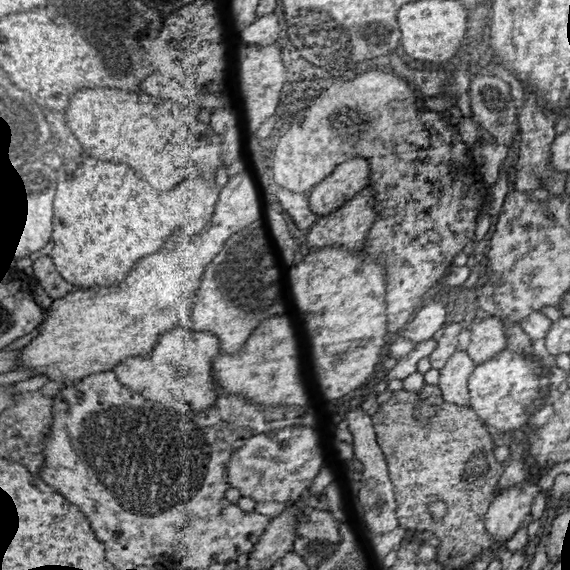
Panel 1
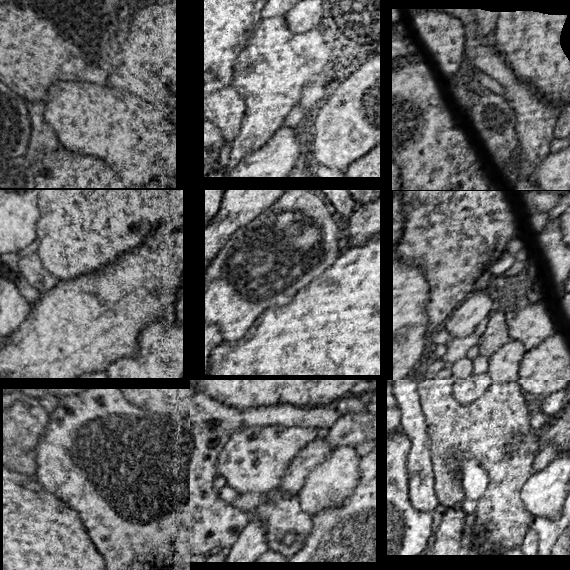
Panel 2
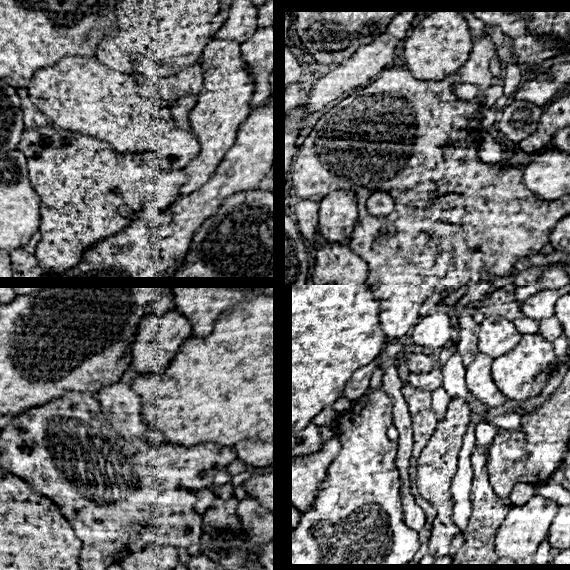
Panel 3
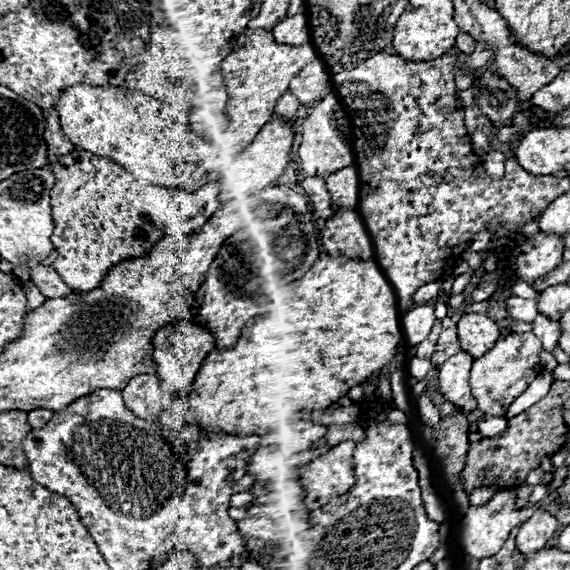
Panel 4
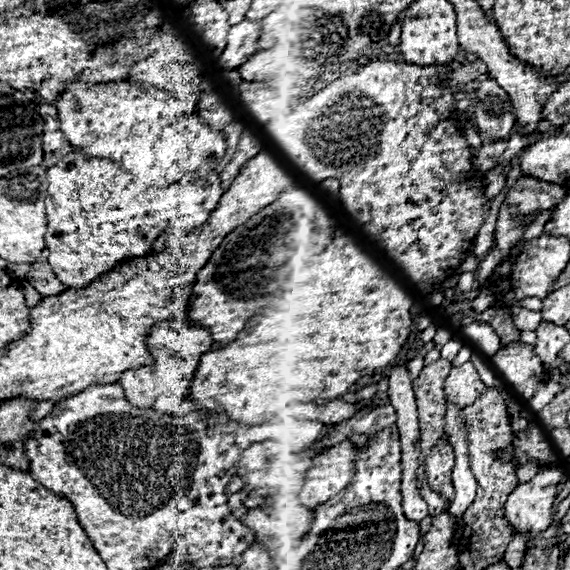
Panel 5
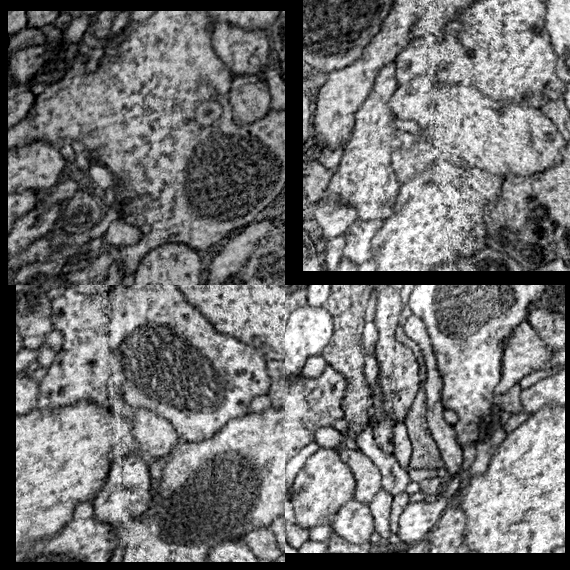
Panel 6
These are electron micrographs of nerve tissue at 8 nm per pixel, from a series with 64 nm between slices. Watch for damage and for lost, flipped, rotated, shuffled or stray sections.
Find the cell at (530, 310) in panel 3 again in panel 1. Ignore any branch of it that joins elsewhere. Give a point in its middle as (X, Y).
(538, 326)

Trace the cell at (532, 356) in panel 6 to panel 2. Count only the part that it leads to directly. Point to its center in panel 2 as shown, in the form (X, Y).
(335, 480)

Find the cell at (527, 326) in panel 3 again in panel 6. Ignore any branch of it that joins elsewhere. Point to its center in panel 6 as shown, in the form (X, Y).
(320, 532)

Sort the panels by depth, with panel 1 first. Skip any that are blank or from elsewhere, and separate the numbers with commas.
1, 2, 5, 4, 6, 3

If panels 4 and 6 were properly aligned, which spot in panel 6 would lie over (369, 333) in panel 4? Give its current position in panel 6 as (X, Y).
(485, 501)

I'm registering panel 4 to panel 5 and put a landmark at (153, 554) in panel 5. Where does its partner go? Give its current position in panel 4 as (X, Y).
(153, 558)

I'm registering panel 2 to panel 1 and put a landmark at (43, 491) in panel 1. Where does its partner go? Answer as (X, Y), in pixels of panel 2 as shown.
(40, 499)

